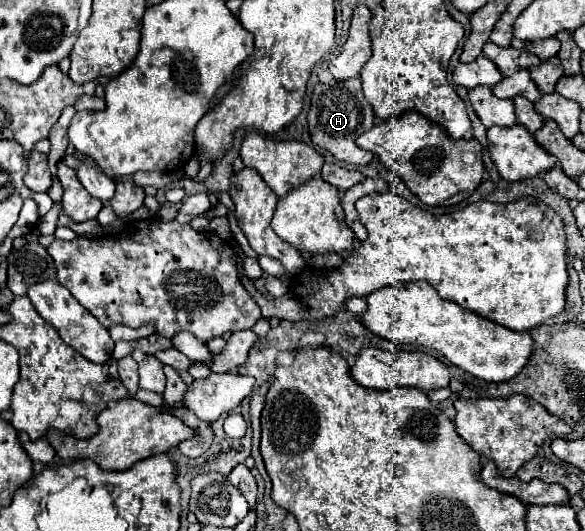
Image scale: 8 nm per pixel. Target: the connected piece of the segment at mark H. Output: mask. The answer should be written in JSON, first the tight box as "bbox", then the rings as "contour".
{"bbox":[307,78,375,164],"contour":[[[349,78],[349,80],[333,80],[331,84],[317,84],[311,100],[311,112],[307,116],[309,134],[315,146],[331,152],[337,160],[351,162],[351,164],[369,164],[373,160],[373,154],[367,150],[361,150],[355,140],[359,134],[371,130],[375,126],[375,114],[371,104],[363,96],[361,80]]]}

